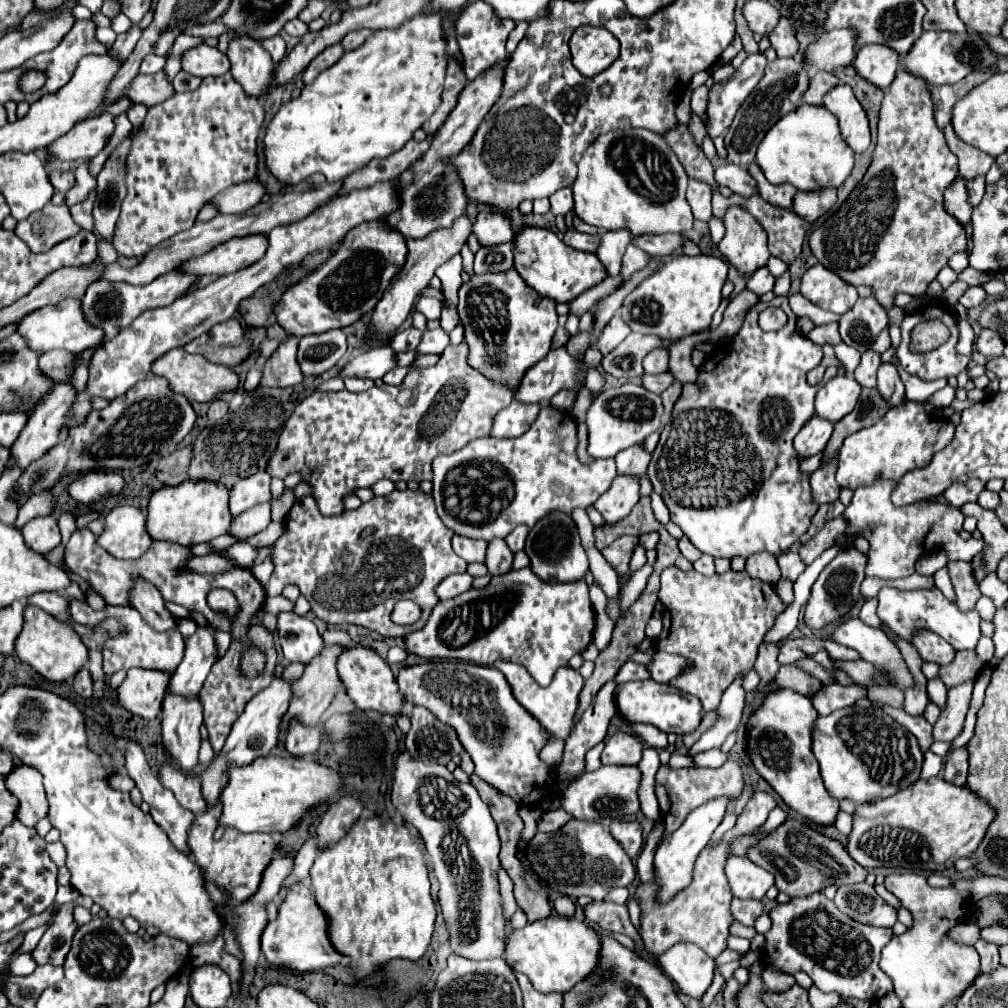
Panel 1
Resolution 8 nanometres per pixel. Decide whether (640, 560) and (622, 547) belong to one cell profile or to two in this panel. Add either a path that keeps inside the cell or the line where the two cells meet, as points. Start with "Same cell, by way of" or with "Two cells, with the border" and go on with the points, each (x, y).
Two cells, with the border (633, 571), (630, 570), (630, 558), (632, 558), (632, 552), (634, 552), (634, 548), (636, 548), (636, 546), (638, 546), (638, 544), (640, 543)

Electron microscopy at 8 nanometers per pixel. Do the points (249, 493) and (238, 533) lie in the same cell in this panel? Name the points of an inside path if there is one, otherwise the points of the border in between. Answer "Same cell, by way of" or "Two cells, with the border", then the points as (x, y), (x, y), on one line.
Two cells, with the border (233, 517), (243, 514), (246, 510), (252, 508), (252, 506), (257, 506), (261, 503), (266, 502), (270, 503)

